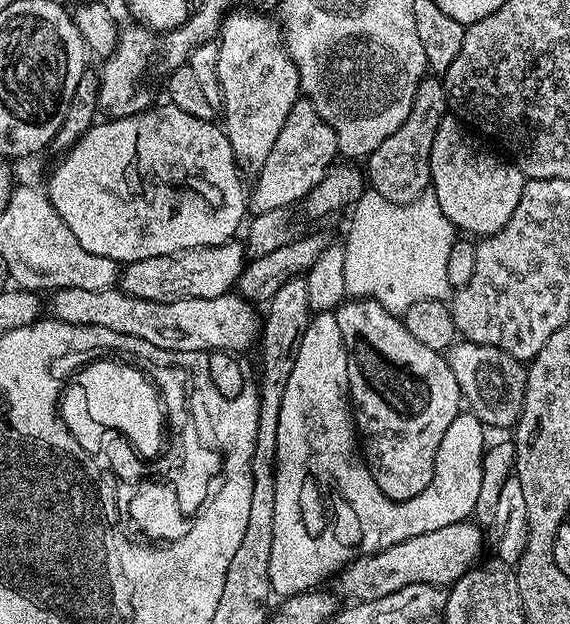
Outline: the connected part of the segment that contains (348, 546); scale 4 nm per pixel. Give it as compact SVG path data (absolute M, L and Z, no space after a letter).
M318 311L321 316L321 363L293 363L285 381L279 405L277 425L277 472L275 473L275 533L271 537L271 569L269 585L277 597L298 595L314 590L325 578L336 576L342 567L354 563L362 555L399 545L419 533L432 533L443 525L466 522L477 511L479 481L483 481L483 457L487 446L486 428L471 413L457 415L435 457L431 485L423 493L415 493L407 501L395 501L375 485L369 466L359 454L359 436L349 398L347 353L339 333L339 321L333 311Z

